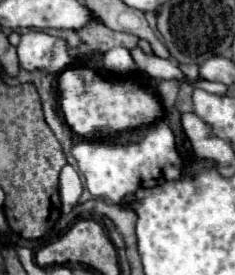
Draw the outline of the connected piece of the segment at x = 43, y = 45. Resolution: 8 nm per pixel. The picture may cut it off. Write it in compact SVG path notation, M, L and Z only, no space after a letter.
M28 31L22 35L18 43L18 59L20 67L26 71L64 71L70 63L74 63L74 57L68 55L68 47L62 39L52 37L42 31Z

